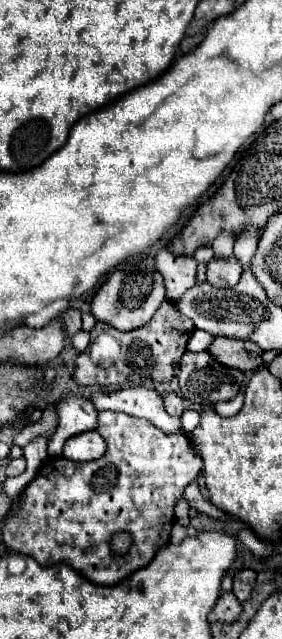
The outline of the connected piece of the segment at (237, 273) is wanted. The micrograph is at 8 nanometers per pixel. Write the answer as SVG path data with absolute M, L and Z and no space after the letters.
M213 258L207 264L207 282L217 286L217 288L227 288L227 286L235 286L241 278L241 268L239 262L233 258L229 260L219 260Z

